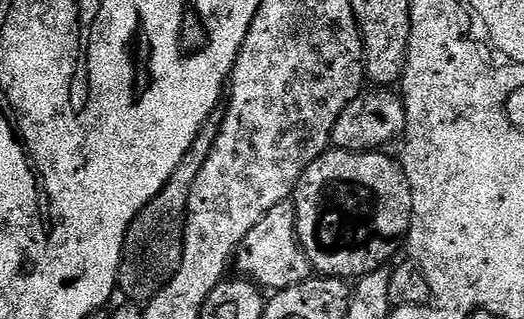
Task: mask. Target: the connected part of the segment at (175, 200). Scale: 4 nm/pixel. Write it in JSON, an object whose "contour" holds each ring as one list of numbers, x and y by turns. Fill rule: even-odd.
{"contour":[[217,118,207,119,204,127,198,133,194,145,186,153,174,169,170,181,145,207,136,214,136,220,128,229,128,237,124,244,128,247,128,263,132,267,140,267,140,259,144,259,144,267,148,267,148,287,163,289,160,283,167,285,164,279,168,275,174,277,182,265,184,256,184,230,188,224,188,201,194,181,198,173,202,173,202,165,206,165,206,157,210,157,210,149,214,147,214,141,220,132,219,120]]}

